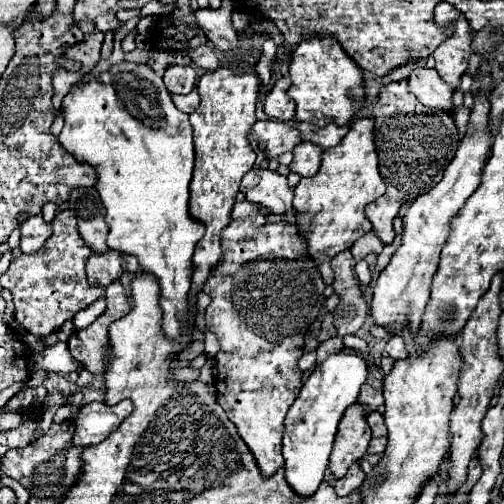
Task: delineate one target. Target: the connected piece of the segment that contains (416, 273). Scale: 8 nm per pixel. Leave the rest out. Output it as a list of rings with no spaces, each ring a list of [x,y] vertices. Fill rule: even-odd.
[[[482,68],[480,72],[480,86],[482,92],[474,96],[474,108],[470,114],[468,132],[462,138],[458,152],[454,160],[448,164],[442,182],[436,184],[430,192],[422,194],[412,202],[412,206],[406,210],[402,222],[404,230],[400,234],[400,246],[392,254],[388,266],[380,272],[376,286],[374,286],[374,308],[372,318],[376,326],[382,326],[390,332],[390,336],[402,332],[406,326],[412,334],[420,330],[420,318],[426,308],[426,302],[430,298],[430,284],[432,276],[438,270],[440,250],[448,240],[450,234],[450,220],[458,214],[458,210],[464,206],[464,202],[472,196],[472,192],[480,184],[482,168],[490,154],[490,132],[488,132],[488,114],[490,114],[490,102],[486,96],[486,90],[490,88],[488,68]]]

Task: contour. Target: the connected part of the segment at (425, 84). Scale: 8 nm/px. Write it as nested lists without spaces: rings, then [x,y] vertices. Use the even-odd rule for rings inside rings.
[[[416,68],[410,78],[410,90],[412,94],[428,108],[440,108],[444,112],[452,112],[452,94],[454,90],[438,76],[436,70],[430,68]]]

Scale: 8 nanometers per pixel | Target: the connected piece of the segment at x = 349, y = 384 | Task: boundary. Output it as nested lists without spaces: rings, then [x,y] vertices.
[[[342,348],[334,354],[328,356],[326,362],[322,362],[312,376],[308,378],[308,382],[302,386],[298,398],[294,400],[294,404],[290,406],[288,414],[286,414],[286,428],[284,428],[284,442],[282,442],[282,456],[284,456],[284,476],[288,486],[292,486],[292,490],[300,496],[312,496],[316,494],[320,482],[324,482],[324,472],[330,460],[330,452],[332,452],[332,444],[334,444],[334,436],[338,430],[338,422],[344,416],[346,408],[352,406],[358,398],[360,386],[366,380],[366,362],[362,358],[358,358],[356,354],[352,354],[352,350]]]

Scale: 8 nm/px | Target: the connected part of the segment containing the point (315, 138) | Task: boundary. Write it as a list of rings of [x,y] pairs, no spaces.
[[[328,124],[328,126],[312,126],[312,134],[304,136],[304,140],[312,140],[314,144],[318,144],[320,148],[332,148],[336,144],[340,144],[340,140],[344,138],[344,134],[348,134],[348,126],[340,128],[336,124]]]

